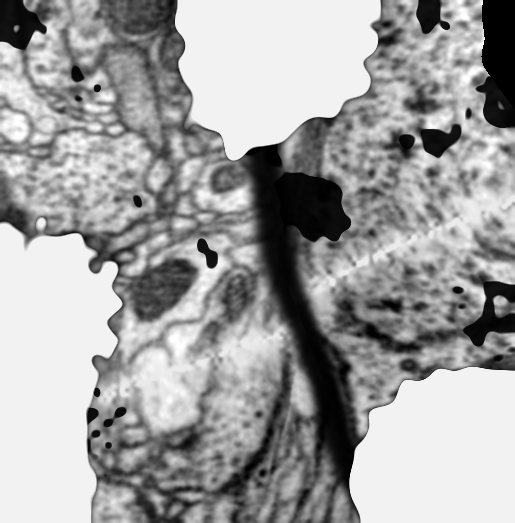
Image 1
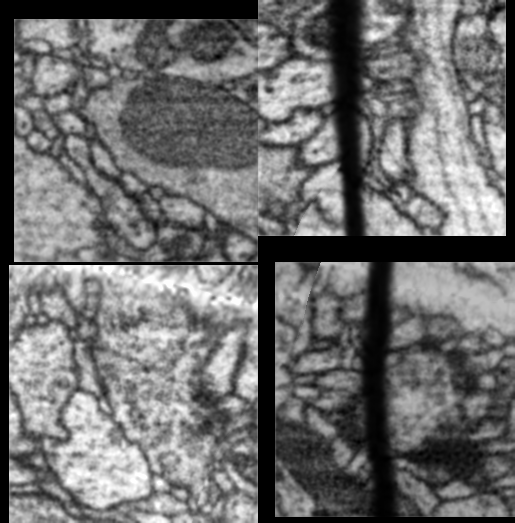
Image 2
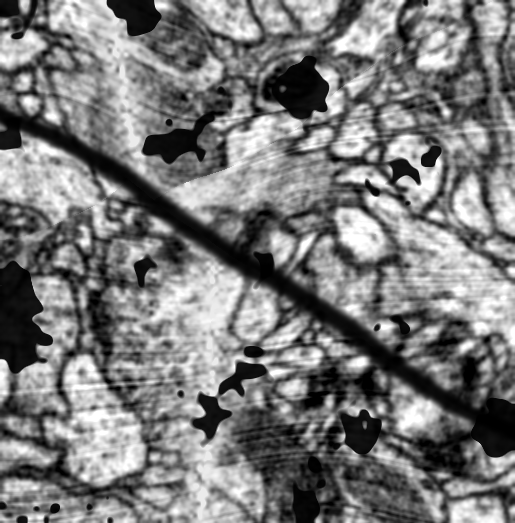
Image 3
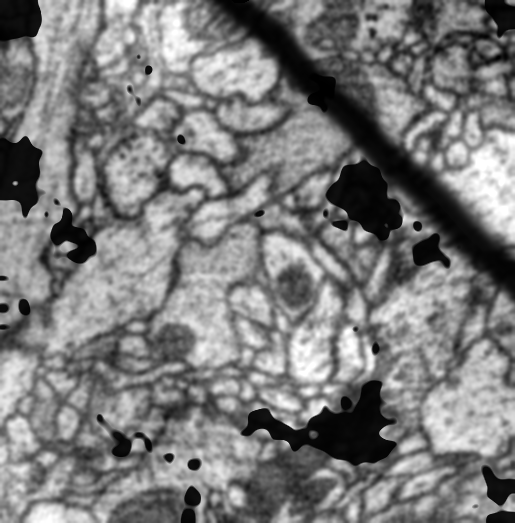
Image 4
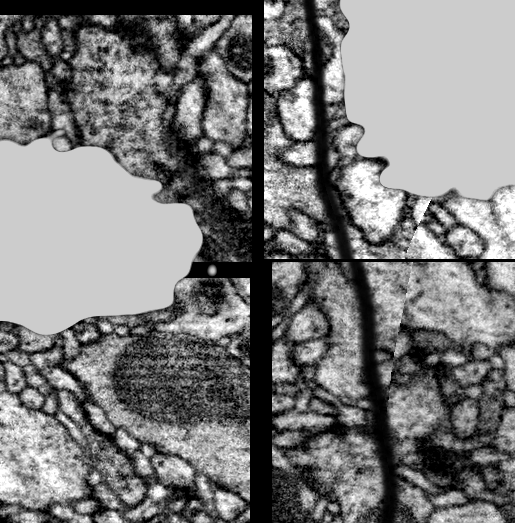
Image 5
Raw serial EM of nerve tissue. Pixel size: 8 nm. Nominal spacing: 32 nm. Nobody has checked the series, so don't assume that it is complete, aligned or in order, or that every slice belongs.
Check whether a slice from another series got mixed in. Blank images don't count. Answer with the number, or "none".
1

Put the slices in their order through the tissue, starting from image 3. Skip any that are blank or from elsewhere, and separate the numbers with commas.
3, 2, 5, 4

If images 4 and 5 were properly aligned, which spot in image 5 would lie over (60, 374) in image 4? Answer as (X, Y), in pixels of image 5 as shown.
(474, 367)

